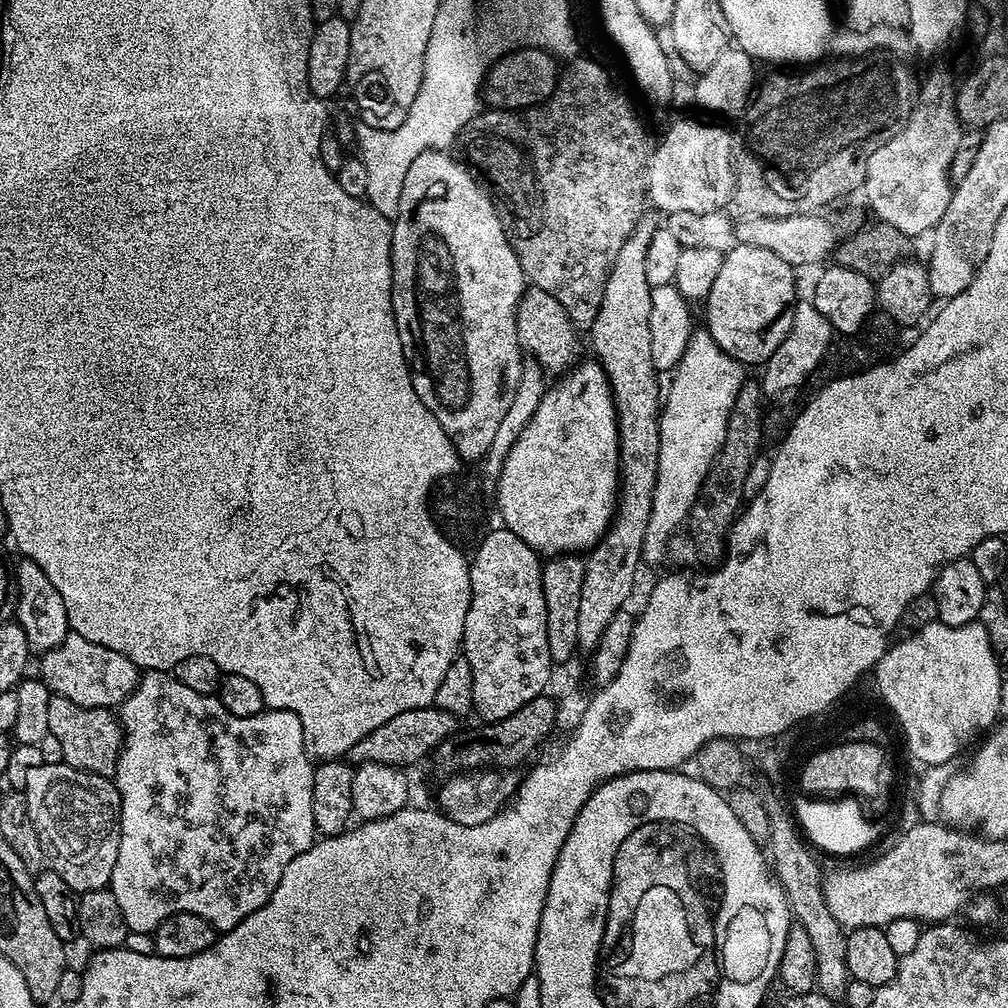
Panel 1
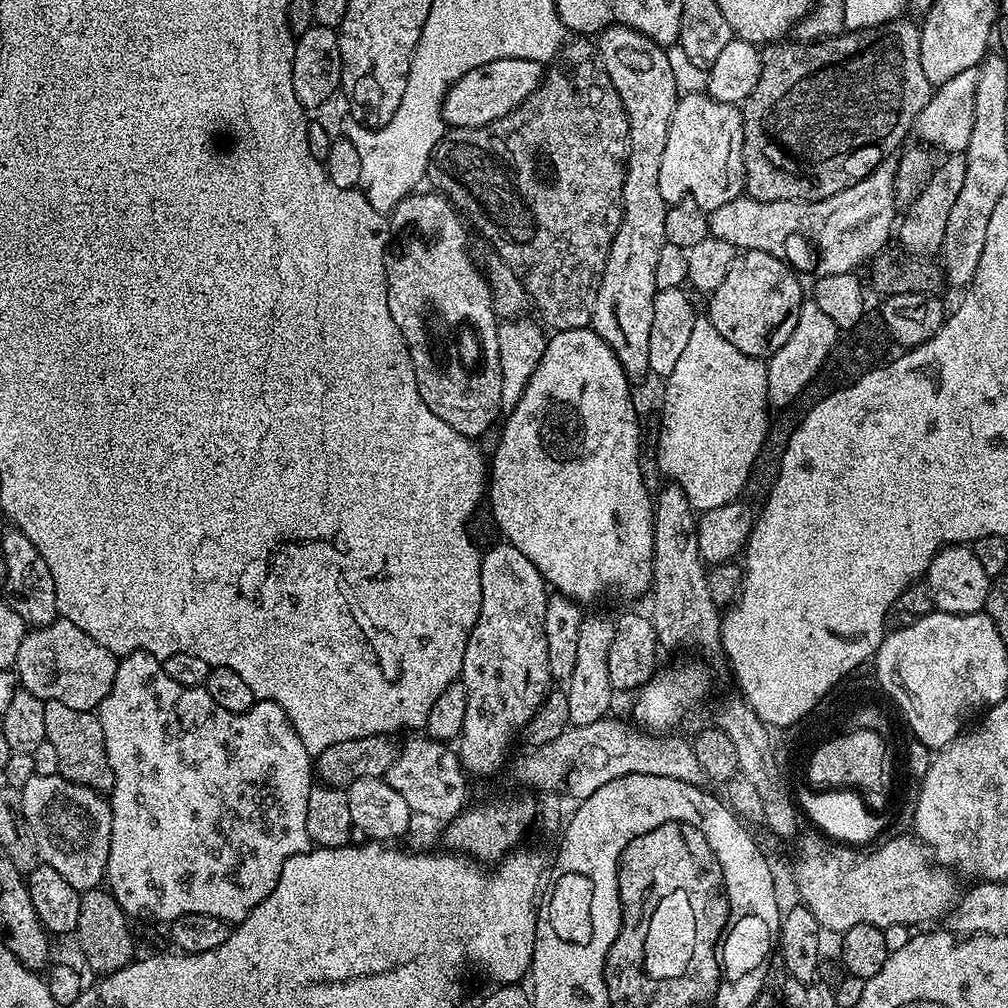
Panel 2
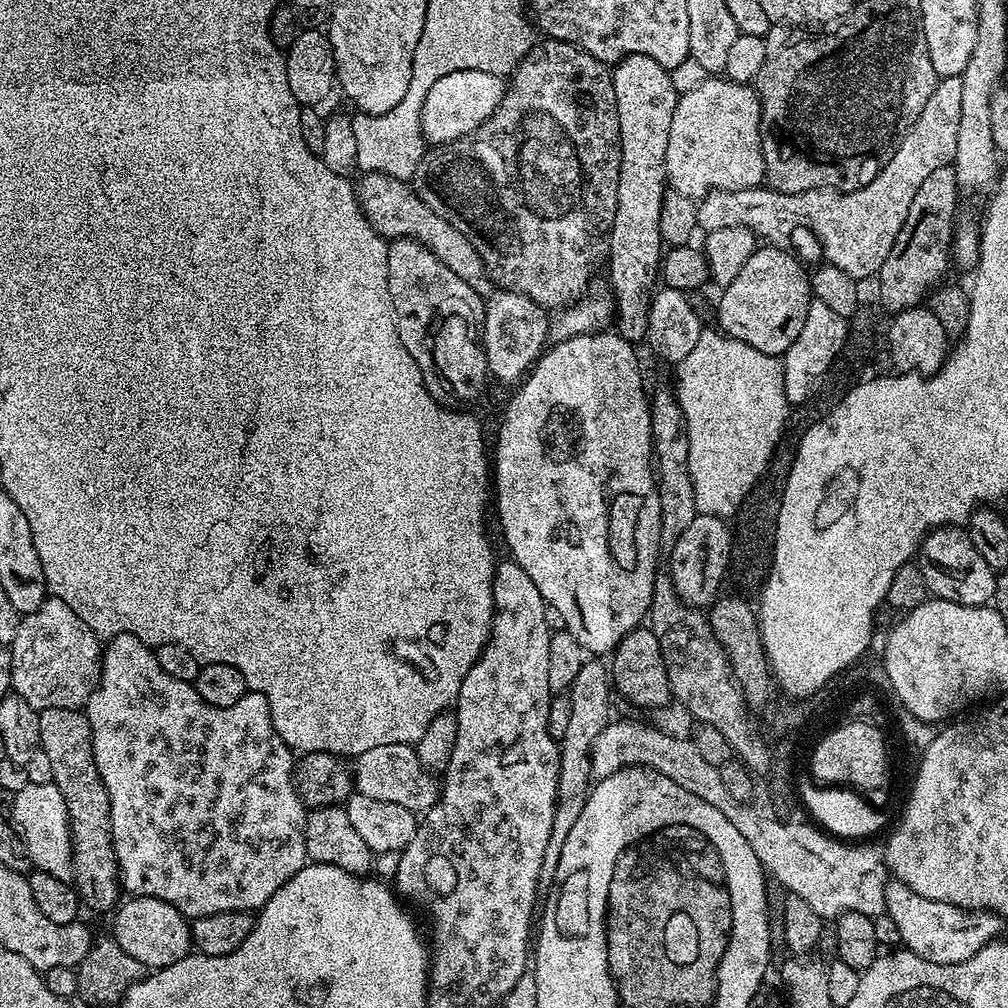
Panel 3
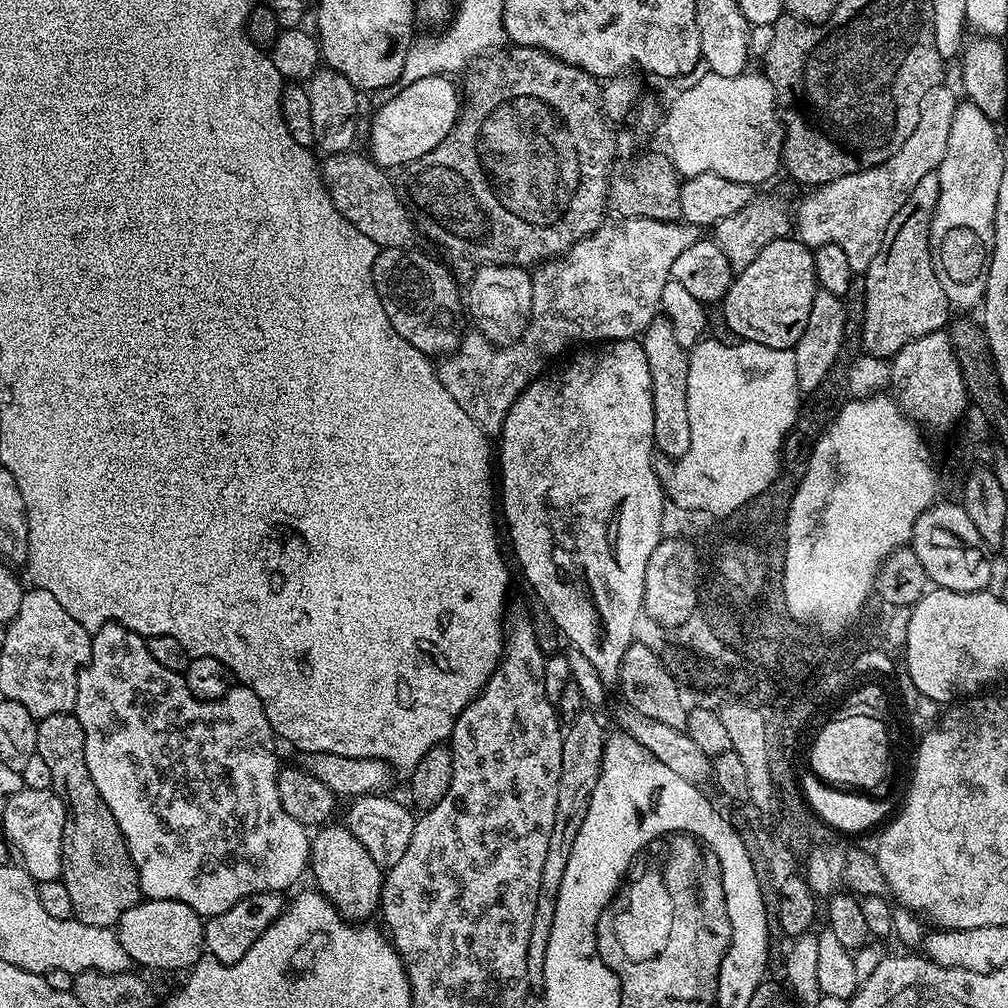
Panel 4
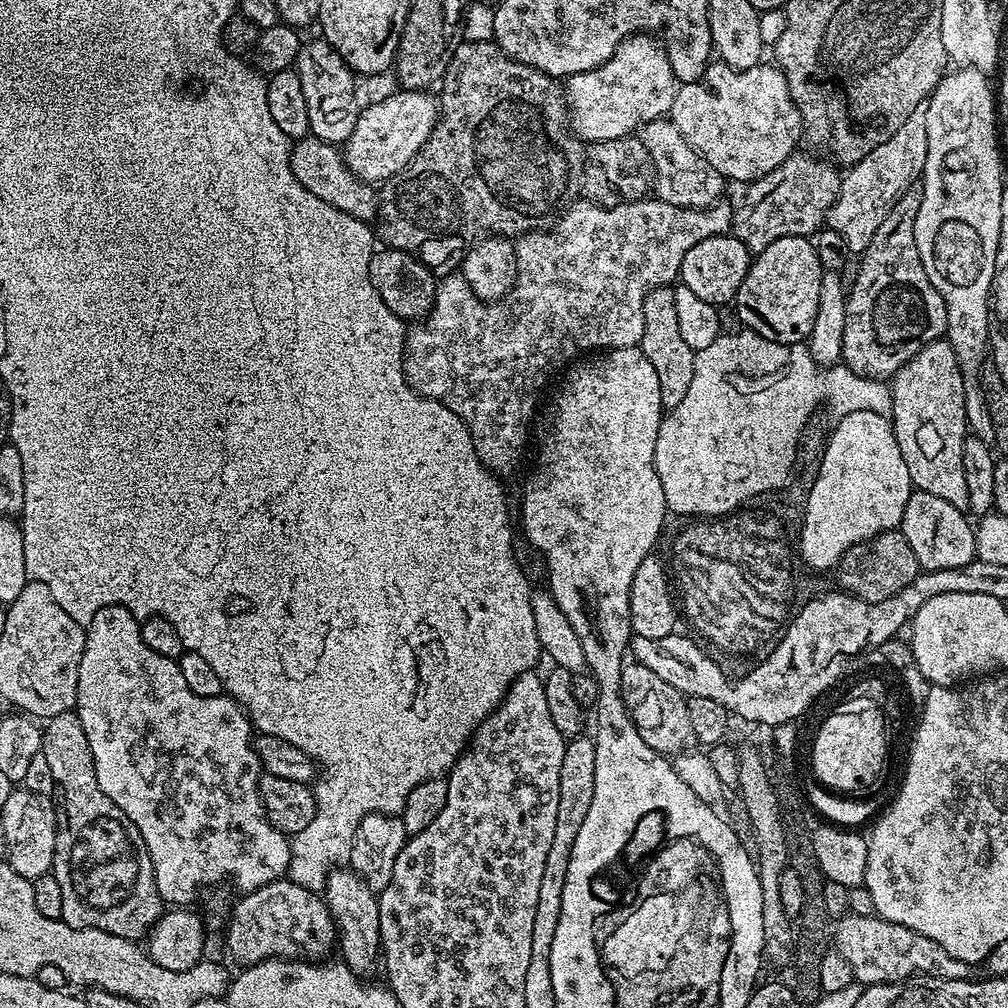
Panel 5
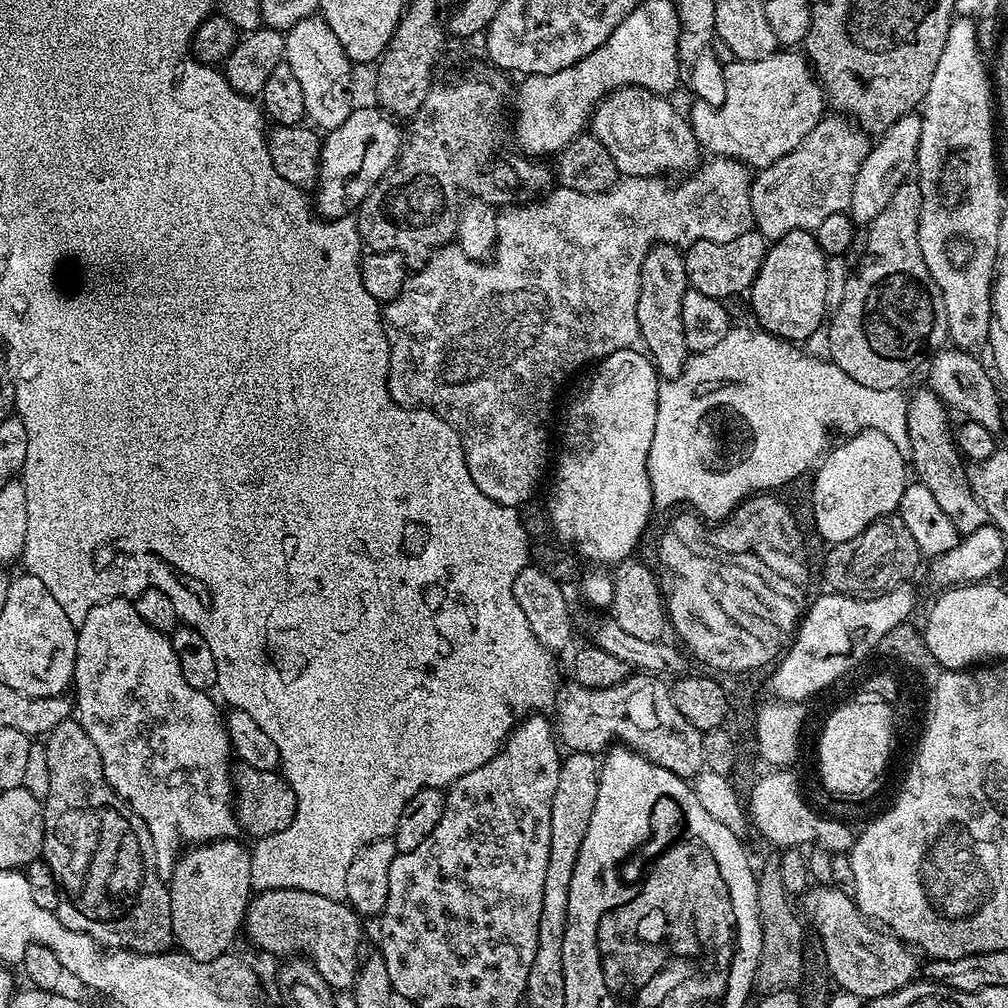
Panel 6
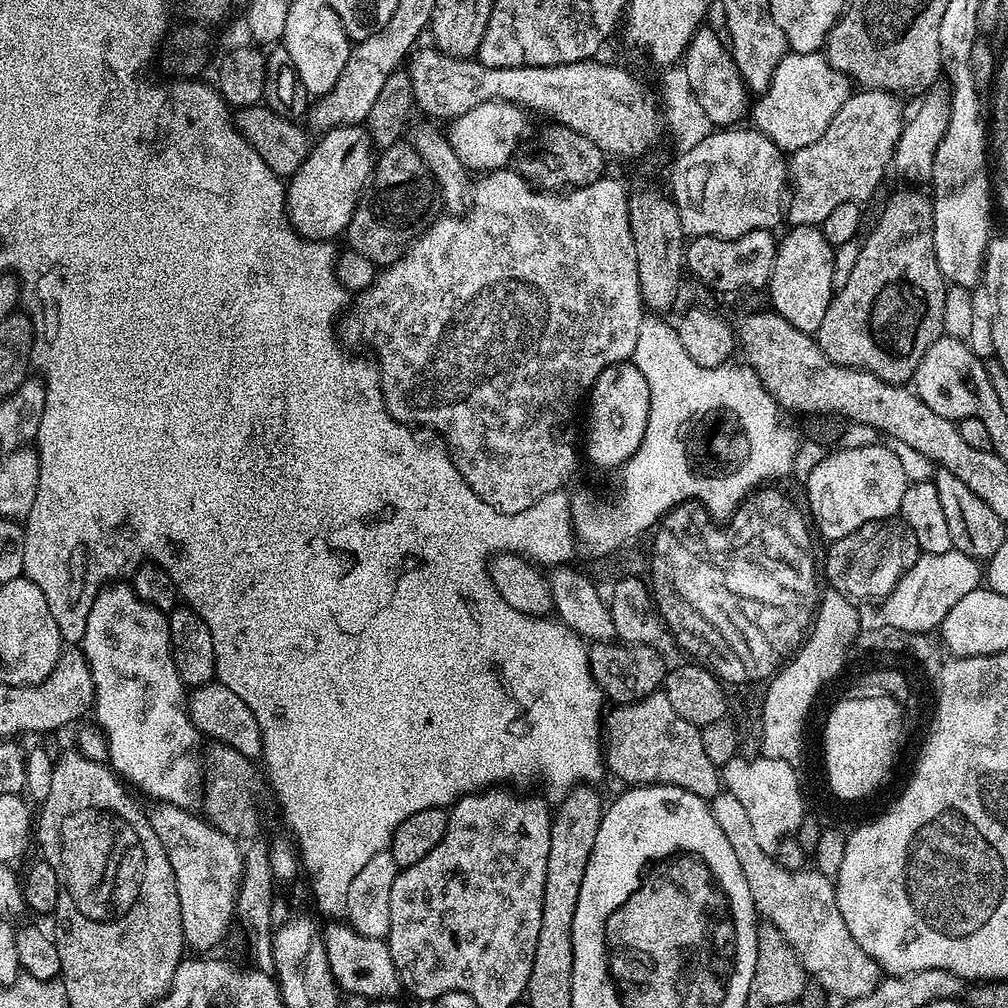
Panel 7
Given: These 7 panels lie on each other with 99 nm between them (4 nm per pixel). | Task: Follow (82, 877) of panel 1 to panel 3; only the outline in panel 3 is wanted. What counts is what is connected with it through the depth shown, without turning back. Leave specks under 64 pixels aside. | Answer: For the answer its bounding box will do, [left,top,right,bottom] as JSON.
[12,784,72,881]

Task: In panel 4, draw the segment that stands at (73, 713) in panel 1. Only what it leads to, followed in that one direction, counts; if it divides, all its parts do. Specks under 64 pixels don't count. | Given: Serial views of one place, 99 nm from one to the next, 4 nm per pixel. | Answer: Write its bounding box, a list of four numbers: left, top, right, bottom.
[36,712,142,928]

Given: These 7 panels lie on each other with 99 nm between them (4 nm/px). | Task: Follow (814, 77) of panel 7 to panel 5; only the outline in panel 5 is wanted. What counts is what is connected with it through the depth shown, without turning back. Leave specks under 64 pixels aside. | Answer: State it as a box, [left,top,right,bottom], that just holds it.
[670,62,802,182]

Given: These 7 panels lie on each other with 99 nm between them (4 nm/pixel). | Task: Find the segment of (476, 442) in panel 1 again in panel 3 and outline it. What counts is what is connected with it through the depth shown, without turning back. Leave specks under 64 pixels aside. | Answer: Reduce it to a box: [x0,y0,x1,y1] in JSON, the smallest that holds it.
[388,238,490,406]

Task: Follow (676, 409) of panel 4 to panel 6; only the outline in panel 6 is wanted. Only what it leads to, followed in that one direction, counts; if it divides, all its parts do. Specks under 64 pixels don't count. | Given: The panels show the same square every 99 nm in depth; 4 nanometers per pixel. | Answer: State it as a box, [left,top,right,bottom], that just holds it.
[638,244,690,378]

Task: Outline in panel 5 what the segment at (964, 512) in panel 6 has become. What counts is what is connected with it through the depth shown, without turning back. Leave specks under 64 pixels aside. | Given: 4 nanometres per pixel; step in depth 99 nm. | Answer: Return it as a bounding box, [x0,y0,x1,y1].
[890,338,969,510]

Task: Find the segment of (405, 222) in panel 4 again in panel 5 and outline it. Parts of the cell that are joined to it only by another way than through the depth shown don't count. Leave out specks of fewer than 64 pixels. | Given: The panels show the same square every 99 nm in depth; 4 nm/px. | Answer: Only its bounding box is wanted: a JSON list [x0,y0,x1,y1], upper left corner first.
[288,135,378,222]

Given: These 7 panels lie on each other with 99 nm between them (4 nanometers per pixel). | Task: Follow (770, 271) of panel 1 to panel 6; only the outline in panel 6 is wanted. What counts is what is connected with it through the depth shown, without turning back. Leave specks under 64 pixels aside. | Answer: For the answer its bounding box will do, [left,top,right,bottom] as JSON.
[750,230,827,340]

